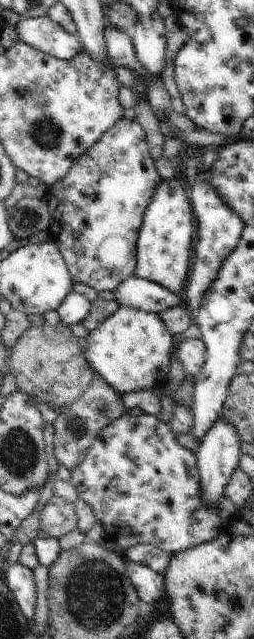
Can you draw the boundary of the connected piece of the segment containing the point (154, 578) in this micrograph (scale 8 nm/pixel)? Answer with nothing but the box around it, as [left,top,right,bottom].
[126,560,166,605]

